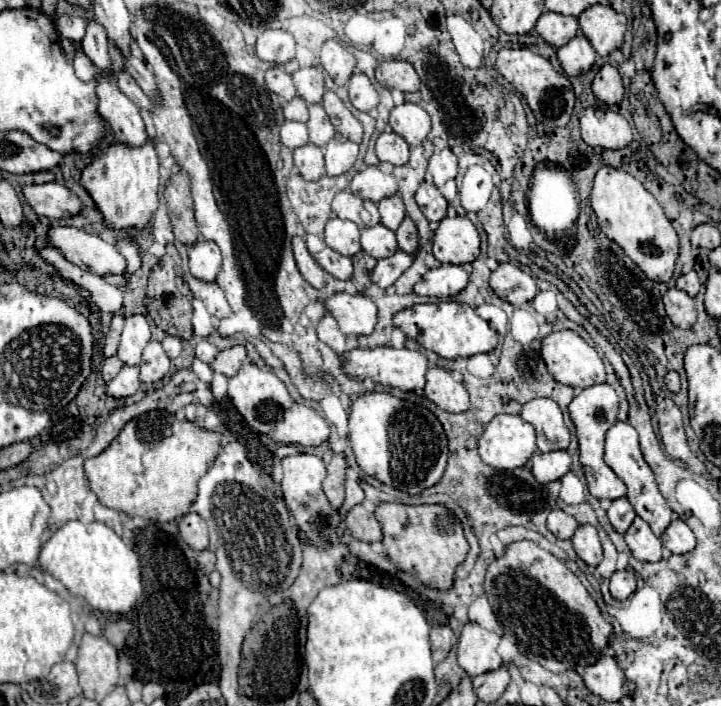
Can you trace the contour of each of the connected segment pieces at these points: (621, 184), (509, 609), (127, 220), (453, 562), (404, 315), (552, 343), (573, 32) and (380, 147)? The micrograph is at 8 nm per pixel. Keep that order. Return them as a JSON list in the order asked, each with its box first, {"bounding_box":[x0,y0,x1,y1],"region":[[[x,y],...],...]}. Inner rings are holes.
[{"bounding_box":[591,166,679,282],"region":[[[611,166],[599,168],[591,192],[591,206],[595,210],[601,232],[613,240],[645,272],[647,278],[655,282],[671,280],[675,260],[679,256],[679,240],[663,208],[639,180]]]},{"bounding_box":[483,540,613,672],"region":[[[531,540],[511,542],[505,554],[489,564],[483,588],[505,634],[513,632],[521,654],[551,672],[593,664],[613,632],[613,626],[601,616],[599,606],[581,580],[561,560]]]},{"bounding_box":[81,142,159,230],"region":[[[153,142],[143,148],[127,148],[127,144],[113,144],[105,148],[91,166],[83,170],[81,186],[89,192],[95,208],[103,216],[103,224],[115,230],[143,230],[159,206],[159,160]]]},{"bounding_box":[375,504,469,590],"region":[[[379,504],[375,508],[375,518],[383,528],[383,548],[399,570],[415,576],[429,588],[449,590],[453,586],[455,568],[465,560],[469,544],[463,536],[459,520],[445,506]]]},{"bounding_box":[393,302,497,360],"region":[[[439,302],[439,304],[417,304],[393,316],[393,324],[419,346],[435,352],[441,358],[453,360],[457,356],[487,354],[497,346],[497,334],[489,324],[467,304],[459,302]]]},{"bounding_box":[541,330,605,388],"region":[[[559,330],[553,334],[547,334],[541,340],[541,358],[545,360],[547,372],[561,384],[567,384],[571,388],[589,388],[593,384],[605,382],[605,366],[599,354],[573,330]]]},{"bounding_box":[535,12,579,48],"region":[[[543,12],[535,24],[535,30],[545,42],[559,48],[577,36],[579,24],[577,24],[575,16],[565,16],[565,14],[557,14],[557,12]]]},{"bounding_box":[375,132,409,166],"region":[[[383,132],[375,142],[375,154],[379,162],[401,166],[409,160],[409,146],[401,136],[395,136],[393,132]]]}]

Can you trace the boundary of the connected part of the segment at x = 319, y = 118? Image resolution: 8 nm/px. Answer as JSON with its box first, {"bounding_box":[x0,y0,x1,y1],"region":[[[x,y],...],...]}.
{"bounding_box":[307,104,335,148],"region":[[[311,104],[309,106],[307,130],[309,130],[309,142],[319,146],[319,148],[323,148],[335,136],[335,128],[327,120],[327,114],[325,114],[321,104]]]}

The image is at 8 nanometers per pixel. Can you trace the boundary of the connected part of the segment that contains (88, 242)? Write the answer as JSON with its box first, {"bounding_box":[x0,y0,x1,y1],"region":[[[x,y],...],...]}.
{"bounding_box":[47,226,127,276],"region":[[[49,226],[47,242],[69,262],[97,276],[121,274],[127,266],[123,254],[115,246],[75,226]]]}

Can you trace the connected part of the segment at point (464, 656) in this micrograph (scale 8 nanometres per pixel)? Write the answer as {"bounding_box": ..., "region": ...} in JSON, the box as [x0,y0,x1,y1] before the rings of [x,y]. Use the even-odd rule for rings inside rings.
{"bounding_box":[457,624,503,678],"region":[[[465,624],[459,636],[457,660],[459,666],[473,678],[503,666],[503,658],[497,652],[499,636],[481,628],[479,624]]]}

